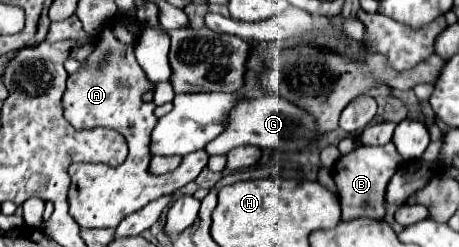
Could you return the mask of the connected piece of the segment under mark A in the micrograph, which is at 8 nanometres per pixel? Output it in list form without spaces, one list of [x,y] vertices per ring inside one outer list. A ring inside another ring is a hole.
[[[113,20],[101,32],[95,52],[87,58],[87,66],[71,74],[67,80],[67,90],[63,96],[65,118],[75,128],[109,126],[121,132],[129,144],[127,160],[115,170],[109,170],[109,166],[103,166],[103,164],[71,164],[69,166],[69,176],[71,176],[71,188],[69,188],[71,210],[69,212],[81,228],[113,228],[125,216],[141,210],[151,200],[171,194],[179,190],[181,186],[185,186],[187,182],[195,180],[199,172],[207,166],[209,156],[205,154],[205,150],[199,150],[183,158],[183,164],[171,174],[165,174],[165,176],[149,174],[149,162],[151,162],[149,124],[155,124],[157,118],[153,114],[155,104],[143,102],[141,96],[155,86],[153,82],[145,78],[145,72],[141,70],[141,66],[137,66],[133,50],[135,50],[133,22]]]

